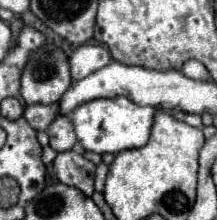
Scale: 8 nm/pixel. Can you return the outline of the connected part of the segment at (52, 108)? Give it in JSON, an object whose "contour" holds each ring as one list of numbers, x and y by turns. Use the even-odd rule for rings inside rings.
{"contour":[[54,102,54,104,32,104,32,106,26,106,26,110,24,110,26,122,38,132,44,132,48,128,48,124,52,124,52,120,58,114,60,114,58,102]]}

